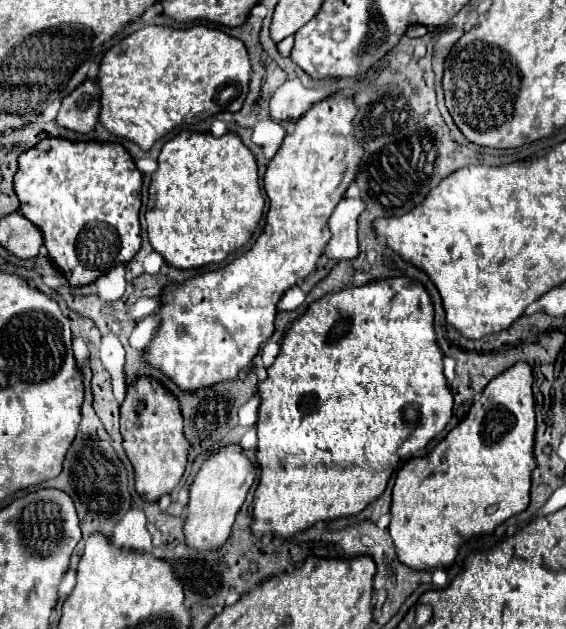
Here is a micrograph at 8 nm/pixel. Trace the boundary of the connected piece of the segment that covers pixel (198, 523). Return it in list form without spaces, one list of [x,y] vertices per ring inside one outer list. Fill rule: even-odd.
[[[226,445],[220,451],[212,453],[200,467],[198,475],[190,485],[190,501],[188,501],[188,517],[184,523],[186,543],[196,549],[212,549],[222,547],[230,537],[230,529],[234,525],[234,517],[240,511],[248,489],[256,479],[256,467],[246,457],[240,445]]]

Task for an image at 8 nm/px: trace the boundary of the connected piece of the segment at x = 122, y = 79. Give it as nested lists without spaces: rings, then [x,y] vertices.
[[[150,25],[128,35],[124,43],[126,49],[110,47],[106,51],[98,73],[102,89],[100,121],[114,135],[126,137],[148,151],[158,139],[168,135],[178,125],[198,123],[220,111],[240,111],[248,95],[252,75],[248,49],[240,39],[206,25],[192,25],[184,29]]]

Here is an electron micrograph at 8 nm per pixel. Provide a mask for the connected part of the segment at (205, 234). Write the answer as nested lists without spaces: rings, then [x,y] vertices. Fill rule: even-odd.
[[[196,131],[178,133],[160,151],[158,169],[152,175],[148,195],[148,239],[154,251],[158,251],[168,265],[178,269],[196,269],[208,263],[224,261],[232,251],[248,243],[264,211],[264,197],[258,183],[256,157],[236,133],[226,133],[222,137]]]

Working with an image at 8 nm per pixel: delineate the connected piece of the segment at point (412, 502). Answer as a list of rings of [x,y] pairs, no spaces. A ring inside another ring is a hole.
[[[524,361],[496,375],[484,387],[482,397],[474,401],[468,415],[446,435],[446,439],[442,439],[426,457],[414,457],[398,471],[392,493],[392,521],[388,529],[402,563],[420,571],[446,567],[456,559],[456,553],[466,539],[492,533],[496,525],[528,507],[532,471],[536,469],[536,415],[532,383],[532,367]]]

